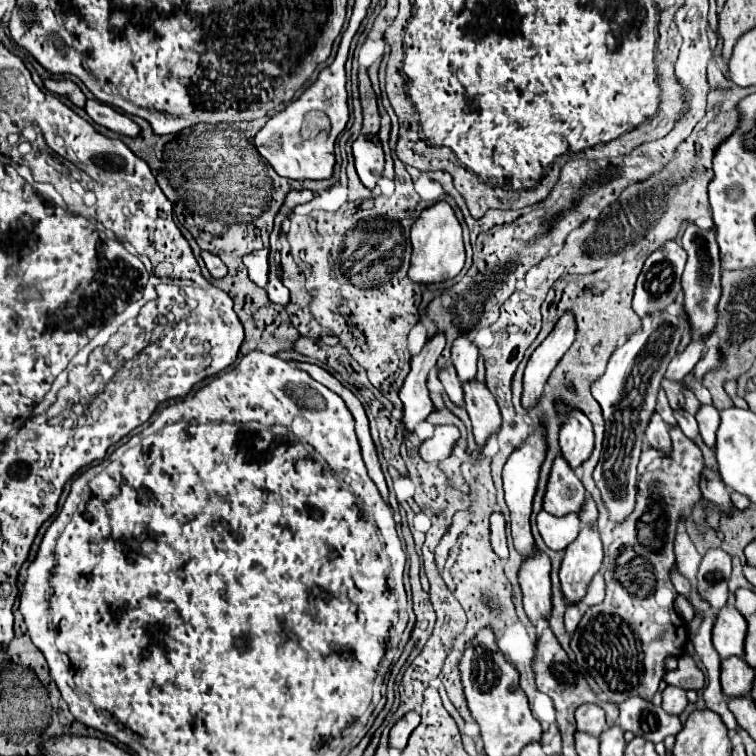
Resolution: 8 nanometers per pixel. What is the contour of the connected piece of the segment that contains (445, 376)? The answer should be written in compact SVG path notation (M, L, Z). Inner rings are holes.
M449 364L445 370L439 372L439 380L443 382L445 390L447 390L447 396L451 398L451 402L463 406L463 388L461 388L461 380L459 376L455 374L455 368Z

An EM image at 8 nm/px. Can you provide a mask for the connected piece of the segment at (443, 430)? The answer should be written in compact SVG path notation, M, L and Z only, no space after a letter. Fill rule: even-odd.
M437 426L433 438L429 438L421 444L419 454L425 462L437 464L451 456L451 450L457 444L457 440L459 440L457 426Z

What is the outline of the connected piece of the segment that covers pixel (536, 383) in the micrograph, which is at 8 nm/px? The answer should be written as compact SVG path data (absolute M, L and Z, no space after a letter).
M571 312L561 316L555 330L547 336L547 340L531 354L525 376L523 376L523 406L531 408L537 404L539 396L545 390L547 378L561 360L561 356L569 350L575 340L575 318Z

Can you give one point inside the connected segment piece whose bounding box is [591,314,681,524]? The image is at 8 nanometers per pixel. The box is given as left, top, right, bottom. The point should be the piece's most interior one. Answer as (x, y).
(627, 392)

